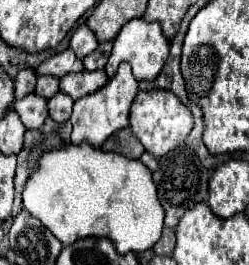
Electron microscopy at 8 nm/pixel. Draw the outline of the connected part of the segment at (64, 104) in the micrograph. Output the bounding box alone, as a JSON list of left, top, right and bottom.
[49,92,73,122]

